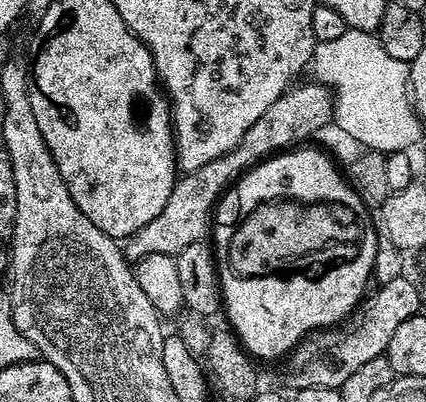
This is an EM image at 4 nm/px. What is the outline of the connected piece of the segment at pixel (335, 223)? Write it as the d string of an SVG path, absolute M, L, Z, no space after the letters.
M290 148L279 152L247 170L225 194L218 200L212 219L212 245L218 263L218 279L222 285L222 300L224 314L230 317L229 325L238 335L242 345L255 359L282 358L285 359L290 351L308 334L315 330L337 327L345 323L356 307L363 301L367 293L366 281L371 281L374 272L374 261L377 256L377 246L380 237L376 222L370 219L371 211L360 200L360 196L350 185L345 173L326 154L318 150L302 150L306 148Z

